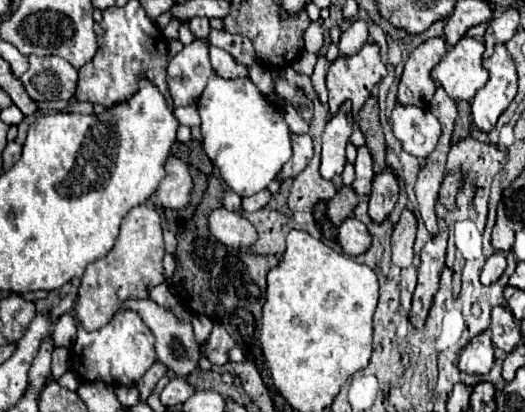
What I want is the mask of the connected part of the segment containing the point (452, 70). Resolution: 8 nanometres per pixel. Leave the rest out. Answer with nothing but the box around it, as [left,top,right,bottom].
[432,36,488,100]

